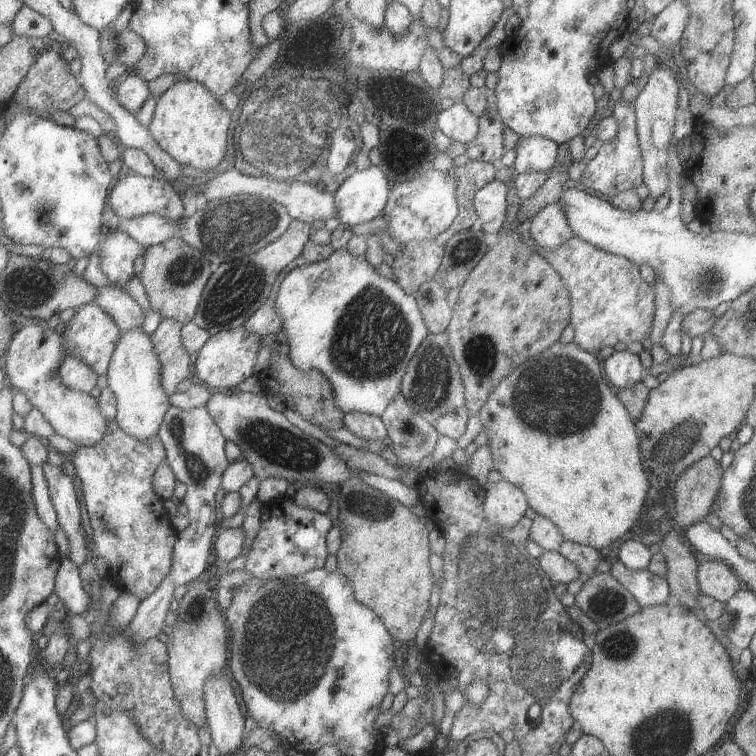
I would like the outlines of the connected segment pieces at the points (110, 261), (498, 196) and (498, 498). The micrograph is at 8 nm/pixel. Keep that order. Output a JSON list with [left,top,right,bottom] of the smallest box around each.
[[99,226,149,289],[476,179,508,234],[482,478,529,528]]

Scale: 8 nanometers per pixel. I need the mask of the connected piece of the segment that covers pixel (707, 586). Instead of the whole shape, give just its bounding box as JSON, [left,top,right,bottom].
[697,559,742,602]

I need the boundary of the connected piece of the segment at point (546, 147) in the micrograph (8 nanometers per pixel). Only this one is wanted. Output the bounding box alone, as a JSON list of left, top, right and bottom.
[513,136,559,173]

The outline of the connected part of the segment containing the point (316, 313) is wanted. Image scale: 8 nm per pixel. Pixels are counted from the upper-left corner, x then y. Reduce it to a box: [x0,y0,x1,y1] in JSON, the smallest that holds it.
[276,246,431,417]

